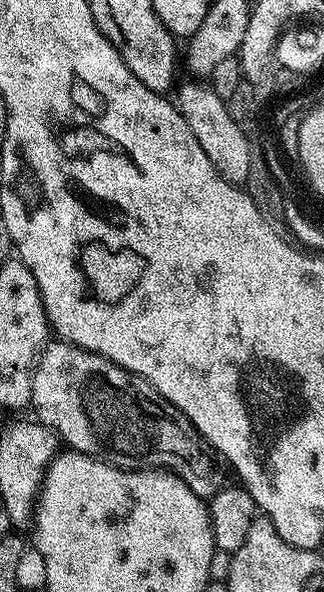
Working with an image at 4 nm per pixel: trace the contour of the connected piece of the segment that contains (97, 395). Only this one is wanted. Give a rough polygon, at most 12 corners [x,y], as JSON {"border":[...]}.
{"border":[[45,343],[30,408],[71,451],[173,472],[202,498],[221,461],[150,382]]}

